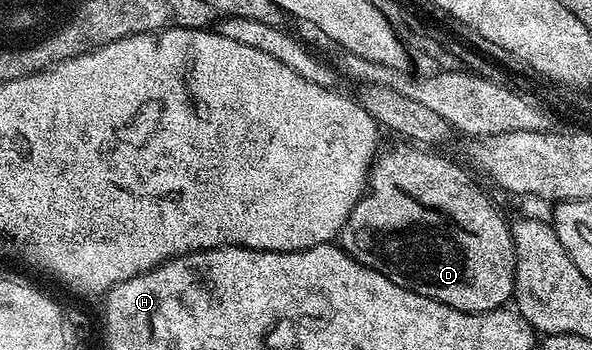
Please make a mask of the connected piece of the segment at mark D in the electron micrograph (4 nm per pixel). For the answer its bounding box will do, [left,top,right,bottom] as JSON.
[337,144,515,314]

